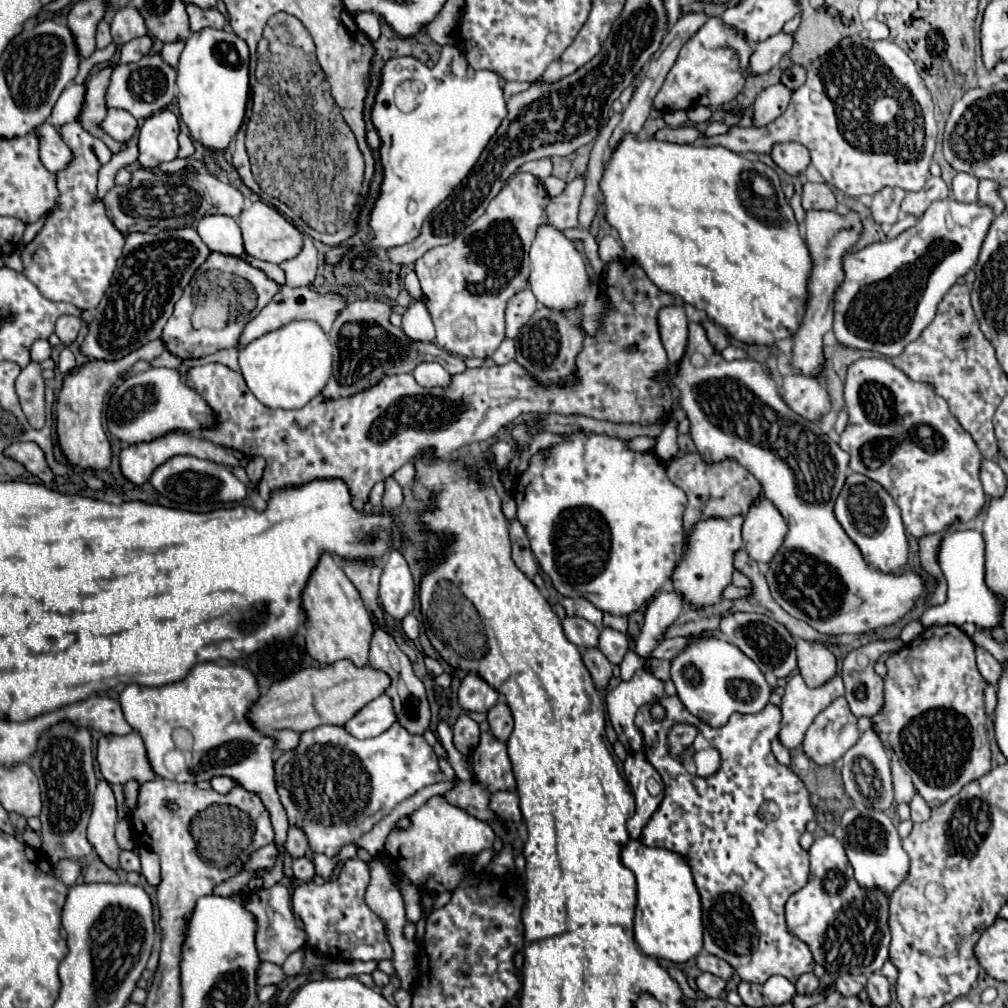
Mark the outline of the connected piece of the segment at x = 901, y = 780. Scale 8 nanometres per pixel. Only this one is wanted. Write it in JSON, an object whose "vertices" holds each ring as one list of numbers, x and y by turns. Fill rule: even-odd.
{"vertices":[[892,753,890,755,892,757,892,781,894,781,894,799,896,799,896,803,902,803,902,801,906,801,906,803,910,803,910,799,912,799,912,795,914,795,914,785,912,785,912,779,908,777,908,773,902,769,902,765,900,765,900,761,898,761,898,757]]}

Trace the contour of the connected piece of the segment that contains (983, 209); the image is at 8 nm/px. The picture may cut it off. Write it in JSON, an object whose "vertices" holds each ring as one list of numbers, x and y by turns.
{"vertices":[[944,199,932,203,924,217,900,237,846,253,844,281,834,293,836,341,844,347,898,357,934,321,938,303,950,287,974,269,994,217,992,207,978,201,960,203]]}

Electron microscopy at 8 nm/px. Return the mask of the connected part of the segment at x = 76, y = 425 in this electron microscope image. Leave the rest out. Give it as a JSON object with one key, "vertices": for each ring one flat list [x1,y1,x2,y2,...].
{"vertices":[[152,341,146,347,138,349,136,353,130,353,128,357,120,361,90,361,84,367,72,371,64,379,64,391,58,395,56,403,56,433,58,433,58,443,68,459,70,465,80,467,80,469,108,469,112,451,110,451,110,441,102,429,102,405,104,397,118,379,118,373,124,373,134,365,136,361,152,361,164,351,162,341]]}

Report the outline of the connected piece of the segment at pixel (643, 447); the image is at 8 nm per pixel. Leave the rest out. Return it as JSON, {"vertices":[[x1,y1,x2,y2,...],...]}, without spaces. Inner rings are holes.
{"vertices":[[636,437,628,445,632,445,632,449,636,449,636,451,650,451,656,445,656,439,654,437]]}

